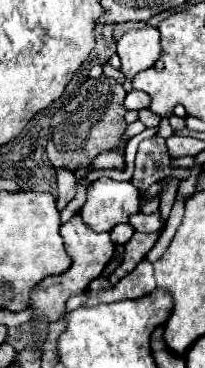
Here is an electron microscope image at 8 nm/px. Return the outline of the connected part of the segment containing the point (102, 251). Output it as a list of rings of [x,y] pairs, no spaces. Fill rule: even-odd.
[[[79,213],[73,215],[67,223],[61,225],[61,235],[63,235],[63,241],[65,241],[65,251],[73,259],[73,265],[65,273],[45,277],[45,281],[39,283],[31,291],[31,307],[35,309],[35,317],[43,319],[43,321],[49,321],[49,323],[57,321],[65,313],[65,301],[71,295],[77,295],[77,293],[85,291],[89,287],[89,283],[95,277],[101,275],[101,271],[105,269],[105,265],[109,263],[109,259],[113,257],[113,251],[115,251],[115,245],[111,243],[109,233],[91,231],[91,227],[87,227],[87,223],[83,223]]]

